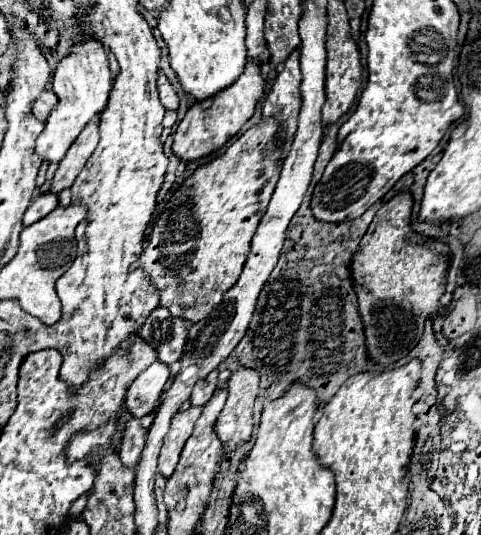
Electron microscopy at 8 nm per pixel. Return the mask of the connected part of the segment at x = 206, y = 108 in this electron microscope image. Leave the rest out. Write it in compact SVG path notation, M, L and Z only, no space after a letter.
M249 61L241 77L227 89L219 91L219 95L213 95L211 99L205 99L201 103L195 103L185 119L179 123L177 133L173 135L173 153L181 161L199 161L215 151L219 151L231 137L235 137L241 127L253 117L255 105L263 95L263 77L257 63Z

